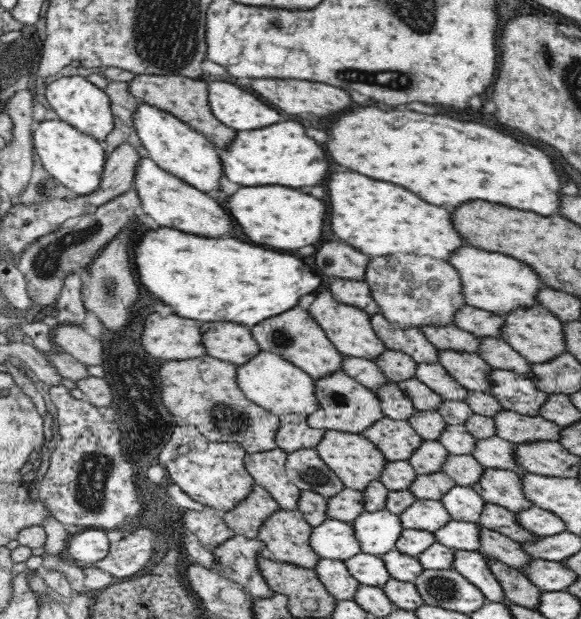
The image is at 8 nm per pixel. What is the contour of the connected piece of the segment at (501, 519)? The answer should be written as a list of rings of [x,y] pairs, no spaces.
[[[486,503],[478,523],[488,530],[497,531],[521,545],[530,544],[542,538],[540,535],[527,531],[524,525],[518,522],[515,513],[491,503]]]

